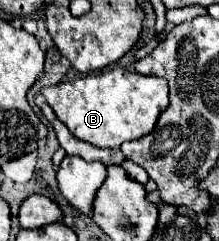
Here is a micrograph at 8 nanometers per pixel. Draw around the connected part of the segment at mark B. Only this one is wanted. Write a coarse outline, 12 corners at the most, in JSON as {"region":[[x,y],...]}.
{"region":[[123,67],[41,89],[77,139],[121,147],[169,105]]}

